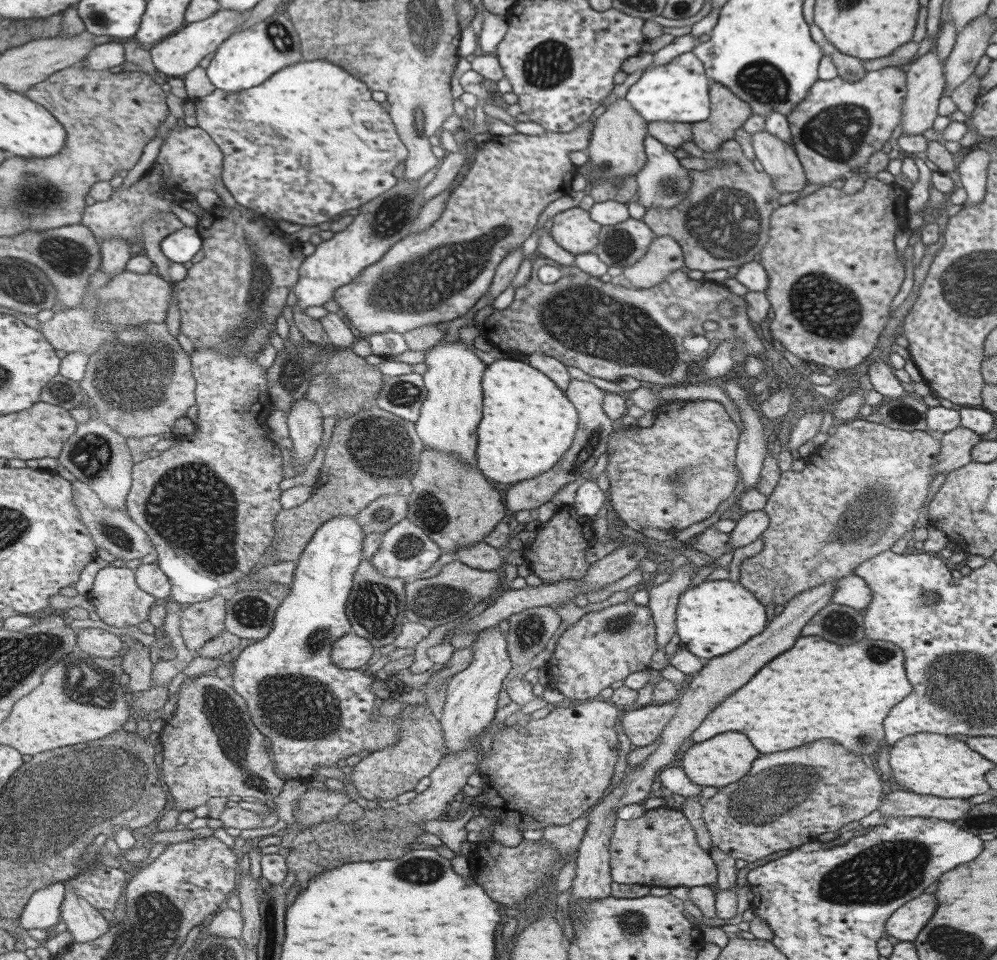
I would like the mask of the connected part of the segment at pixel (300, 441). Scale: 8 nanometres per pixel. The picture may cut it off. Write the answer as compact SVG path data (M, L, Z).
M301 397L289 412L288 425L293 449L290 450L297 465L313 460L319 444L323 442L323 411L311 398Z

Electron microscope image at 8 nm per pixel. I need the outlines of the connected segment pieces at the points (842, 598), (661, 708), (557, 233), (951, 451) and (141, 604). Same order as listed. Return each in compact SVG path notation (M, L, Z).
M852 573L847 575L847 578L837 580L835 590L830 596L830 602L848 606L860 612L867 608L871 601L872 592L867 583Z
M676 703L628 707L623 713L621 728L629 742L636 747L652 744L660 736L662 728L676 713Z
M572 207L556 213L552 218L550 235L563 250L572 255L593 250L601 225L593 222L587 211Z
M961 426L943 433L939 440L940 449L934 462L934 471L948 473L967 465L971 461L971 450L980 440L980 434Z
M109 565L98 571L93 587L89 592L89 600L96 607L95 612L108 625L117 628L137 626L150 620L156 596L149 594L139 586L136 571L131 568Z

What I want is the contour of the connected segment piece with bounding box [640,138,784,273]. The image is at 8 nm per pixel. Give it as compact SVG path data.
M733 138L723 141L716 151L702 151L693 141L687 141L678 146L685 150L687 156L718 160L720 164L702 171L690 172L690 188L682 201L668 209L647 209L640 218L653 232L655 237L670 236L679 242L682 249L684 267L699 272L713 272L739 267L746 262L755 262L759 254L766 249L769 240L769 218L779 206L783 206L783 191L776 191L772 178L759 171L754 163L745 158L739 143Z

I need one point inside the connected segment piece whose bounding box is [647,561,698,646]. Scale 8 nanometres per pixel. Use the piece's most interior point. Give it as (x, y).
(662, 599)

